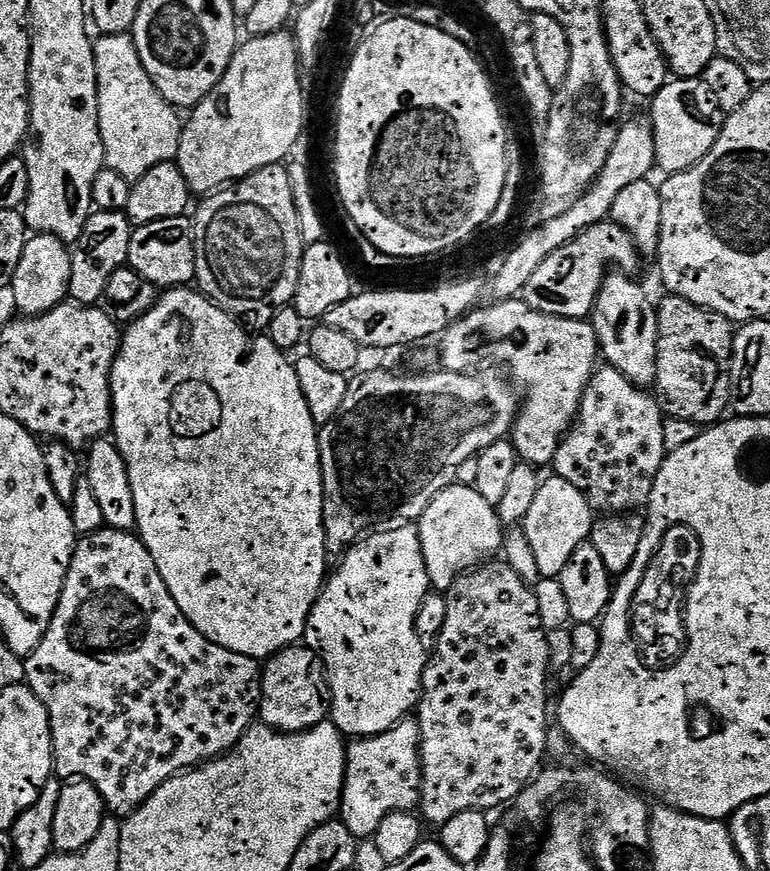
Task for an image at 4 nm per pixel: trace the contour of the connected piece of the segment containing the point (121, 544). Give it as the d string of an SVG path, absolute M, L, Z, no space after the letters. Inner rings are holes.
M107 526L100 528L96 532L91 532L88 536L80 536L79 539L77 539L76 549L72 551L72 561L70 562L68 573L64 579L64 589L60 595L60 601L56 607L54 618L50 622L50 626L46 630L42 642L36 647L36 651L24 660L24 675L26 677L27 687L31 688L32 693L39 698L42 702L42 706L46 706L46 714L50 722L50 734L52 735L52 767L55 775L59 776L61 781L64 782L88 780L96 787L98 794L102 794L105 809L116 818L123 818L134 814L134 810L138 810L142 807L150 798L150 794L154 794L154 790L158 790L158 786L162 786L162 782L179 776L182 772L199 768L201 764L206 764L209 760L216 760L220 756L225 756L225 754L231 752L232 749L236 747L238 741L246 734L246 730L252 727L260 711L260 695L262 694L262 682L260 681L261 671L261 661L252 660L246 654L234 654L234 650L226 650L222 646L210 642L210 638L206 638L202 635L201 632L188 621L186 614L182 614L182 610L178 610L178 602L174 602L170 590L166 590L166 582L162 582L162 574L158 574L158 566L154 566L154 558L150 558L150 550L146 550L146 546L141 542L136 532L123 532L122 530L114 530Z

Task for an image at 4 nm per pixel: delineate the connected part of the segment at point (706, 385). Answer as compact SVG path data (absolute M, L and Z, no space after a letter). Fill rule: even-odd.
M668 294L663 297L664 301L659 301L656 317L658 318L658 354L656 355L656 383L655 391L658 393L658 399L667 415L673 420L685 420L694 422L701 426L711 426L725 419L727 410L734 400L734 373L732 371L732 338L734 335L733 321L727 320L722 314L706 310L702 306L694 306L694 302L686 302L686 298Z

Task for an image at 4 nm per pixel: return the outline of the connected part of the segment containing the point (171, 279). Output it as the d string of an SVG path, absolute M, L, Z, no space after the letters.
M187 215L162 218L162 222L133 227L127 267L142 274L142 278L155 284L157 289L183 288L195 281L197 247L198 233Z

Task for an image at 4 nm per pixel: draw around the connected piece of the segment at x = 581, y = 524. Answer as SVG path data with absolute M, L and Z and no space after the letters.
M550 476L550 479L547 477L541 481L538 495L522 521L522 527L543 579L555 579L560 576L574 550L580 548L591 537L595 521L592 508L576 486L557 476Z

